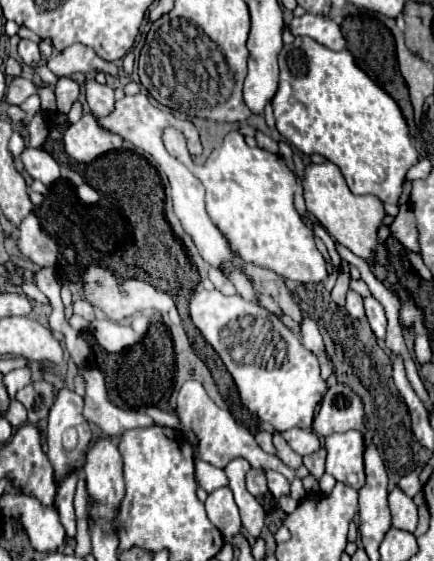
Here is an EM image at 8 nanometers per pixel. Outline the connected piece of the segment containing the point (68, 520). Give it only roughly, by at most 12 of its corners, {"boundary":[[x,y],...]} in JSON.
{"boundary":[[78,469],[60,483],[56,509],[68,539],[76,537],[72,505]]}

